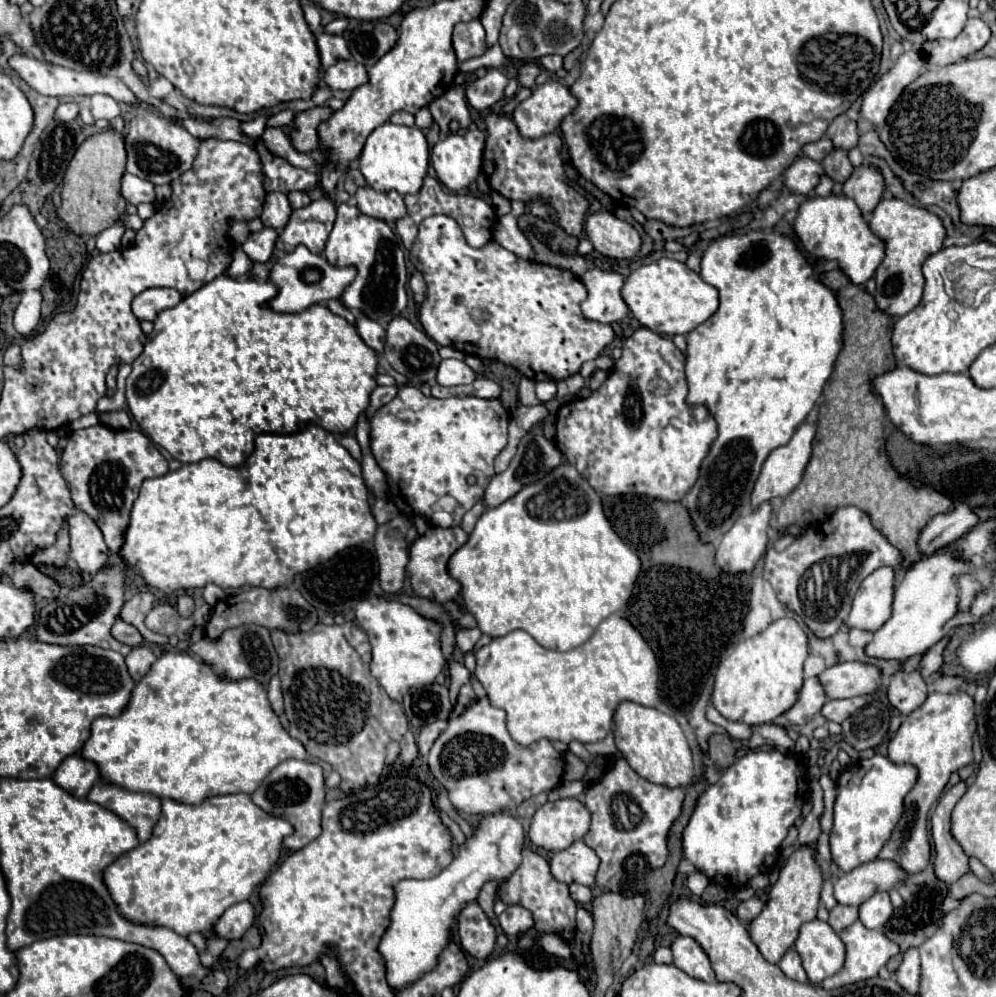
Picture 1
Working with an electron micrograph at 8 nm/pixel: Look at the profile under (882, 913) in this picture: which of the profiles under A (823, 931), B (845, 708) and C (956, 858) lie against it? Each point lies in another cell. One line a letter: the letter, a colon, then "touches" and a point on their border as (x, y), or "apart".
A: apart
B: apart
C: apart

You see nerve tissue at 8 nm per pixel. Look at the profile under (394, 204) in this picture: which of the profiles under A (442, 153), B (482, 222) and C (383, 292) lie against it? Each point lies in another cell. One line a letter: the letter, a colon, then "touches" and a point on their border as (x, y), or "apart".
A: apart
B: touches (406, 210)
C: touches (370, 215)

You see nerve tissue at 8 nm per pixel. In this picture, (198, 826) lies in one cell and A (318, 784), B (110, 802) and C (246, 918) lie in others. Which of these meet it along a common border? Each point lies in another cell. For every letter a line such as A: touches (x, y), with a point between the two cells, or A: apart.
A: touches (276, 816)
B: touches (155, 824)
C: touches (227, 908)

